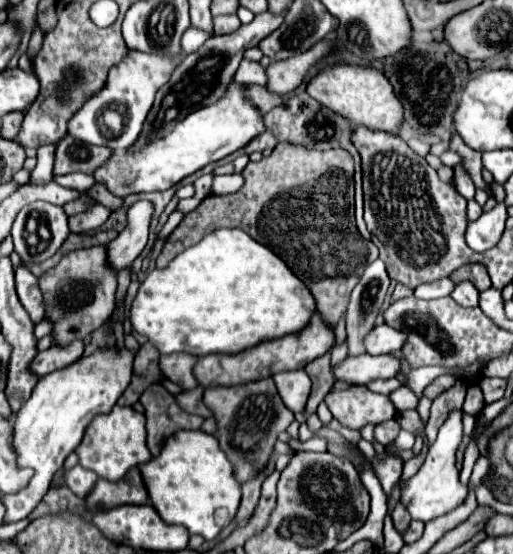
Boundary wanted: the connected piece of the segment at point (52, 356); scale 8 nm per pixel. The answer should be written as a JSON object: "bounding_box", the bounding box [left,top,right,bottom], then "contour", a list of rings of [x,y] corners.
{"bounding_box":[30,340,84,376],"contour":[[[76,340],[74,344],[66,344],[66,348],[52,346],[44,352],[38,352],[30,370],[38,376],[46,376],[54,370],[60,370],[60,368],[76,362],[82,356],[82,352],[84,352],[84,342],[80,342],[80,340]]]}

